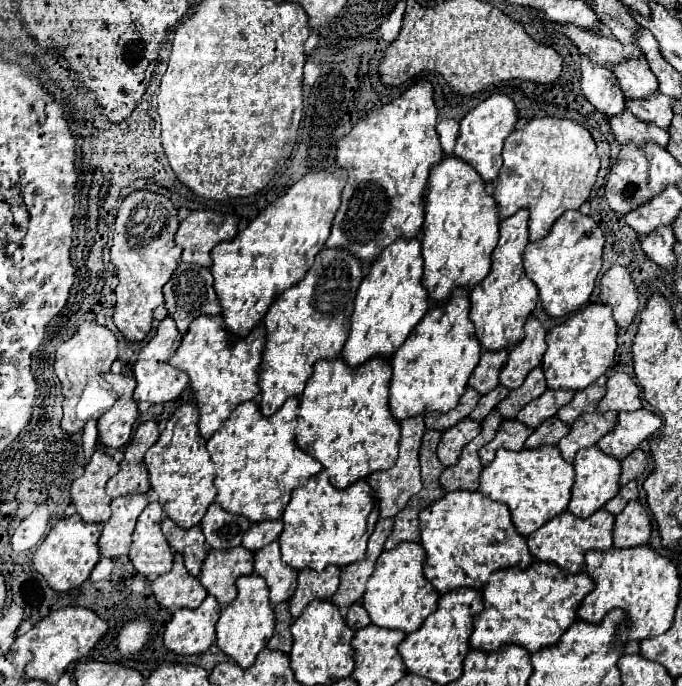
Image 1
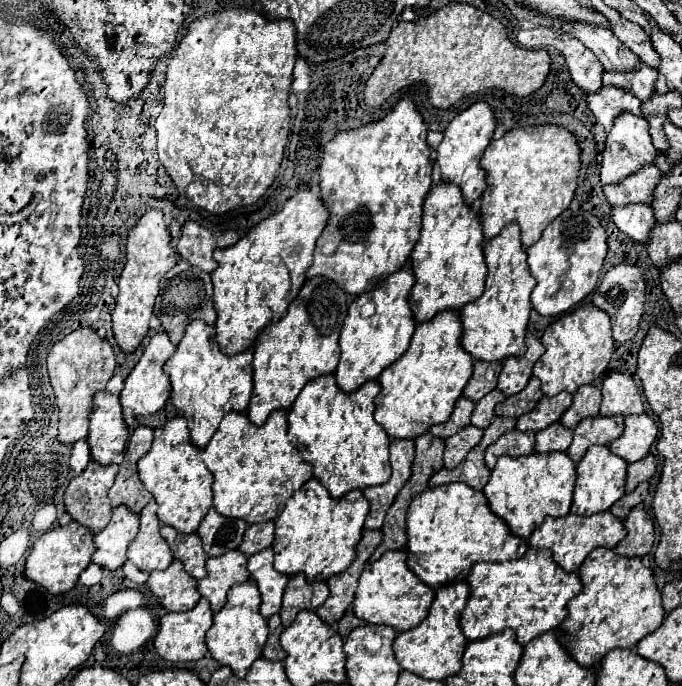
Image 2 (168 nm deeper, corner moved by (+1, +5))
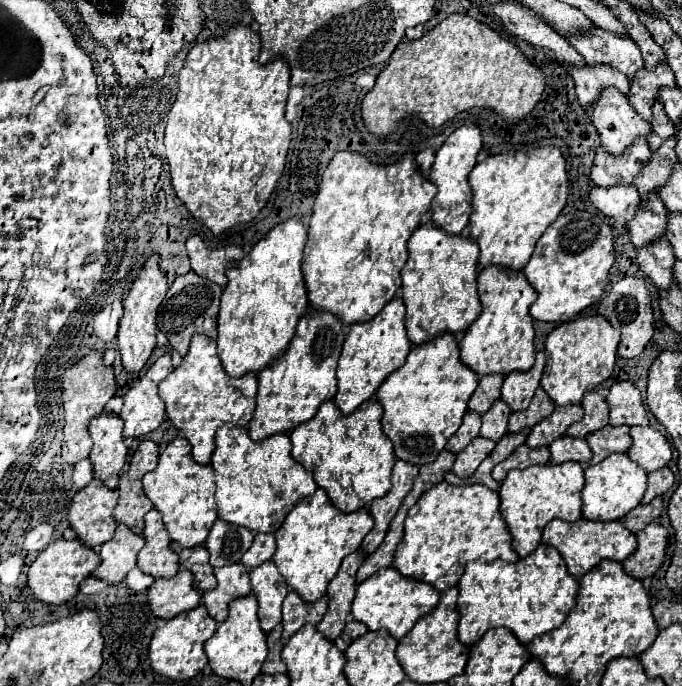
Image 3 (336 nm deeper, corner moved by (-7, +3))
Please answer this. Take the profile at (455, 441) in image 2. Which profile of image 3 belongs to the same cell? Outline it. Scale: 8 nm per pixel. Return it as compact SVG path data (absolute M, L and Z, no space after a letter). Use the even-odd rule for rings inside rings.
M482 436L474 438L474 440L456 456L456 462L454 462L454 466L452 466L452 472L454 472L456 476L460 476L460 478L470 476L470 474L480 466L480 462L482 462L488 454L492 454L494 446L496 446L496 444L494 444L492 440L488 440L488 438L482 438Z

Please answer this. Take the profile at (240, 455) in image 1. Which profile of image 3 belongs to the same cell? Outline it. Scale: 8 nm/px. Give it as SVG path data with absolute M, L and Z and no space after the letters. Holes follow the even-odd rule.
M224 424L216 432L212 468L216 474L218 518L254 532L276 532L286 514L306 496L316 492L316 482L292 456L290 438L274 434L262 442L252 442L246 428Z

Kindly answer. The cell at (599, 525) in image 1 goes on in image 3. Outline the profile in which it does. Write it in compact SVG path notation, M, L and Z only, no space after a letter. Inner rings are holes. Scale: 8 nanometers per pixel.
M552 520L542 532L542 542L554 546L560 554L564 554L564 562L568 566L568 574L574 578L582 578L586 572L590 572L594 566L598 566L600 560L614 560L624 562L634 550L638 548L636 536L624 528L622 522L564 522L564 520Z

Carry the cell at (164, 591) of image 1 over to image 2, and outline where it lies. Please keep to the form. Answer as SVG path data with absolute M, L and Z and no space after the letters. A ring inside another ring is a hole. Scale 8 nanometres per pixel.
M172 560L172 564L162 572L150 572L146 584L170 612L190 610L200 600L200 592L196 588L198 582L184 570L180 560Z

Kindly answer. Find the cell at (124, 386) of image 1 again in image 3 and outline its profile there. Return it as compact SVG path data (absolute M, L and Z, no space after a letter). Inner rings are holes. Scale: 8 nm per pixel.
M100 414L90 422L90 462L94 478L102 480L110 490L118 488L118 474L128 458L128 448L122 438L122 422L116 414Z

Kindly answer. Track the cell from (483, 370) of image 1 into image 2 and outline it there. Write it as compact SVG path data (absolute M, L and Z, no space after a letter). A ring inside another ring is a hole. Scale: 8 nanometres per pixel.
M476 360L474 374L470 376L470 380L468 380L466 388L464 388L464 396L470 398L472 402L478 402L482 396L486 396L490 390L496 388L500 370L502 370L502 362Z

